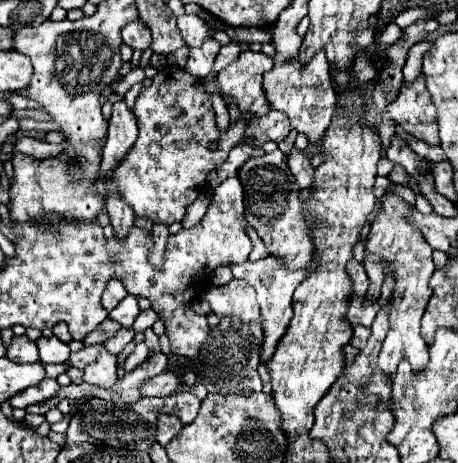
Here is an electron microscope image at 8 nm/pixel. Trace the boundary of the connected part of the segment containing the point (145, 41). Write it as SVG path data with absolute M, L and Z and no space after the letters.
M136 20L128 26L122 28L122 38L124 38L124 44L130 46L132 50L146 50L150 48L150 30L146 28L146 24L142 20Z

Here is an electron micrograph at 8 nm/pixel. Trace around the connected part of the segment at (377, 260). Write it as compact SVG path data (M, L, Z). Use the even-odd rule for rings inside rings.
M394 194L384 196L380 214L370 228L370 238L366 244L366 258L364 258L364 268L370 278L366 304L380 300L380 290L386 276L394 278L394 290L390 294L390 310L388 310L390 330L384 338L384 344L378 356L378 368L382 368L382 374L390 378L394 376L402 360L408 360L414 372L422 372L422 368L426 368L428 364L428 344L420 336L420 320L426 310L426 300L430 298L428 280L434 272L432 248L428 246L424 236L414 226L410 226L410 222L404 220L408 216L408 210L410 208L402 198Z

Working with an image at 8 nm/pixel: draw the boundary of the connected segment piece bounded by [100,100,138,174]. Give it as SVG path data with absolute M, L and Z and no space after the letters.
M124 100L114 104L112 120L108 126L108 140L102 150L102 164L100 164L100 174L112 174L112 168L122 162L126 152L132 148L136 142L138 128L136 128L136 116L134 112L126 106Z

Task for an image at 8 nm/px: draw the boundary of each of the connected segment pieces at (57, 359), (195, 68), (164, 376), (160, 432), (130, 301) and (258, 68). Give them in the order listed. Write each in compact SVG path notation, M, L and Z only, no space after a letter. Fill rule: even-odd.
M50 336L50 338L38 338L36 340L36 346L40 350L40 360L42 364L62 364L68 360L70 356L70 348L68 344L60 342L56 336Z
M208 38L200 48L192 48L186 64L186 72L190 72L192 76L198 76L198 80L206 78L212 70L218 50L220 50L220 44L214 38Z
M162 372L142 384L144 396L170 396L180 388L180 378L174 372Z
M172 414L158 416L158 430L156 430L156 442L160 446L166 446L178 432L182 430L182 422Z
M126 296L112 312L110 318L120 322L124 328L132 328L136 316L140 314L140 306L138 306L138 298L136 296Z
M244 50L240 58L218 74L220 96L224 102L236 100L240 112L252 112L264 116L270 110L262 92L262 76L274 66L272 58L264 52Z

